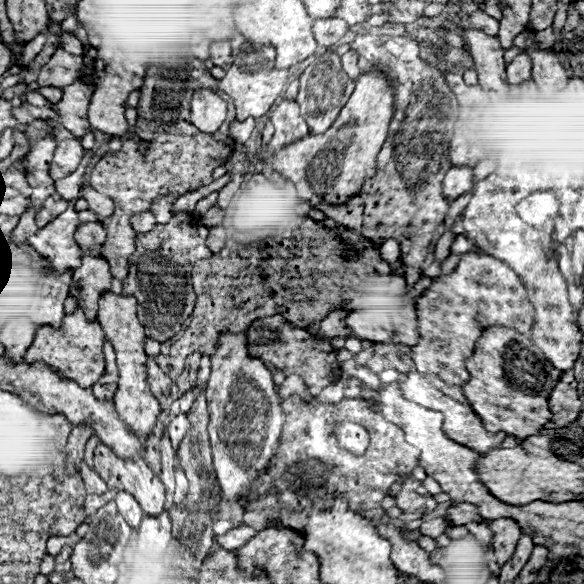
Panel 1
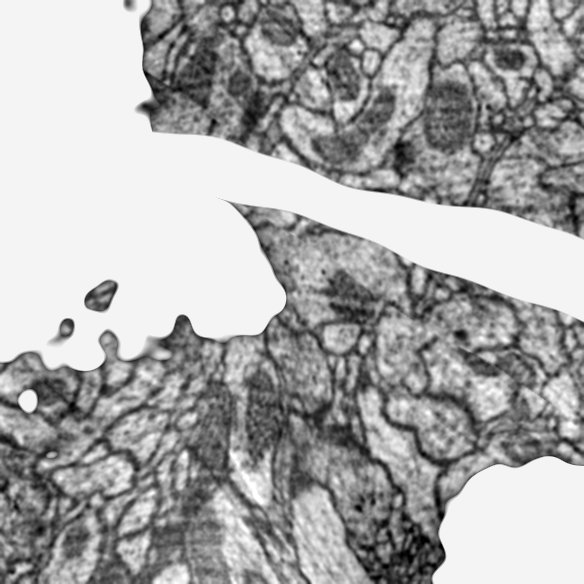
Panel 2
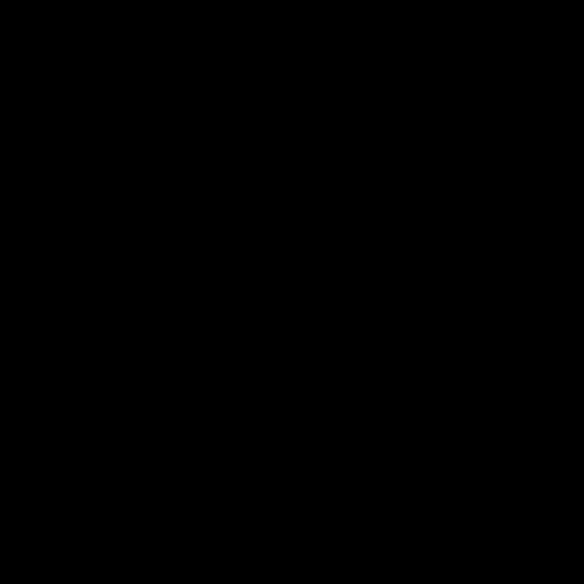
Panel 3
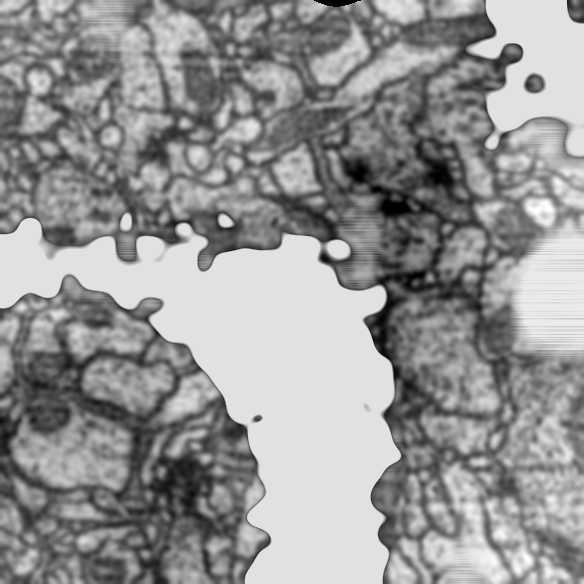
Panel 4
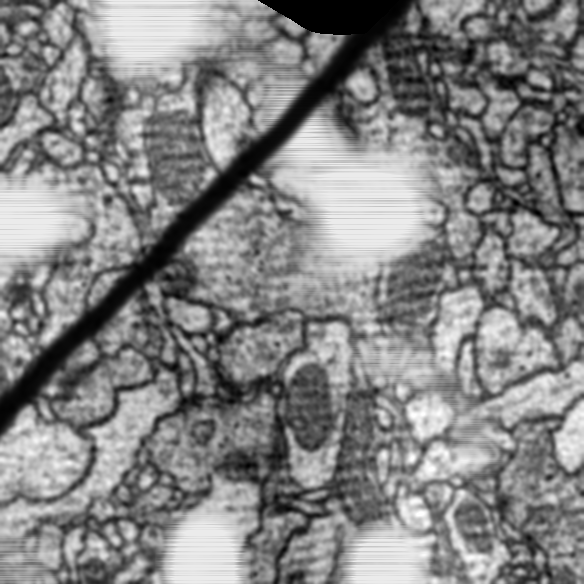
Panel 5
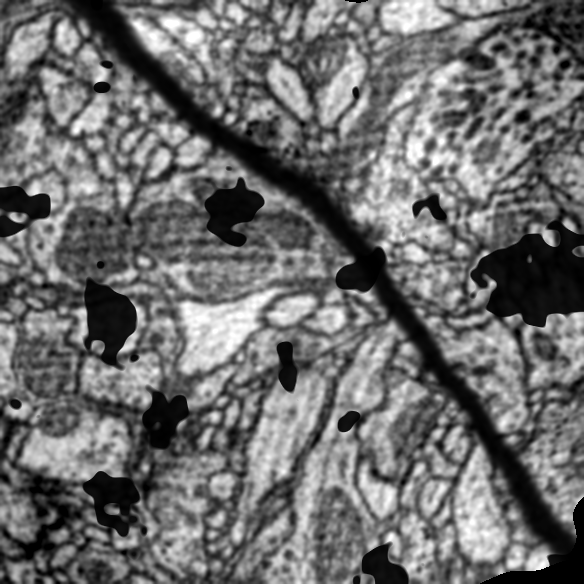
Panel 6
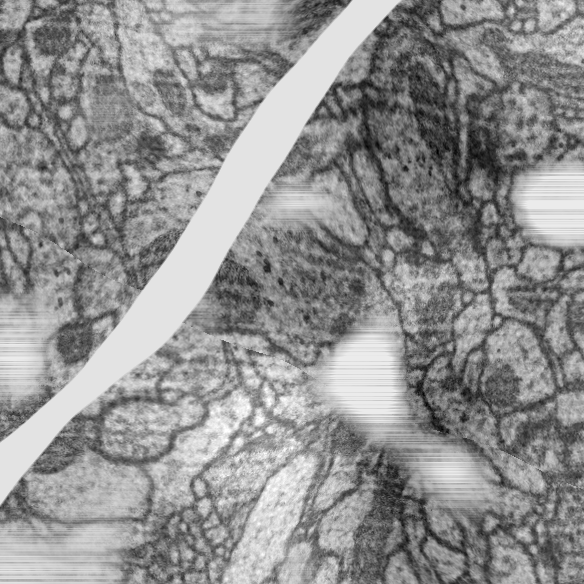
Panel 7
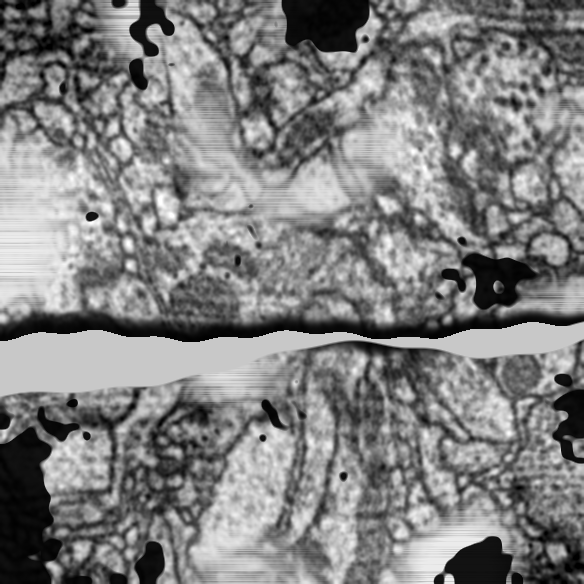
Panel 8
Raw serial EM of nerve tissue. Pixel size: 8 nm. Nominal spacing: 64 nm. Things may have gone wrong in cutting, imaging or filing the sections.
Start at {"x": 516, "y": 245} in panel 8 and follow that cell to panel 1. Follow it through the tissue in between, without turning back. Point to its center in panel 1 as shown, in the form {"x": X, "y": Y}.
{"x": 45, "y": 309}

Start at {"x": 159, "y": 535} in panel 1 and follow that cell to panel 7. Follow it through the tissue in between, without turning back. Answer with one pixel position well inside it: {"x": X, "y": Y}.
{"x": 445, "y": 526}

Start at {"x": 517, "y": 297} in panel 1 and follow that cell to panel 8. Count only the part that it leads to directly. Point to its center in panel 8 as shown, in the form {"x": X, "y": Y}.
{"x": 129, "y": 302}

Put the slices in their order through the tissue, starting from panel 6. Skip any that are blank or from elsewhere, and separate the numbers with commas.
6, 4, 8, 7, 2, 5, 1

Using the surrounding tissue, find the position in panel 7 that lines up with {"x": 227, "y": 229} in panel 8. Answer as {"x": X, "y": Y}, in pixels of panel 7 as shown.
{"x": 202, "y": 181}

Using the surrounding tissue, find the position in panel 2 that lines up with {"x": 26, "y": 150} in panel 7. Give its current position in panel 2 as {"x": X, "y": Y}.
{"x": 534, "y": 146}

